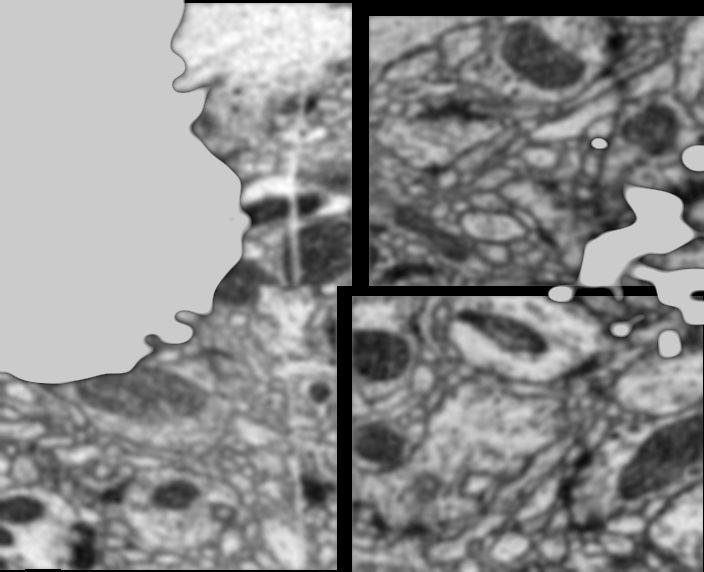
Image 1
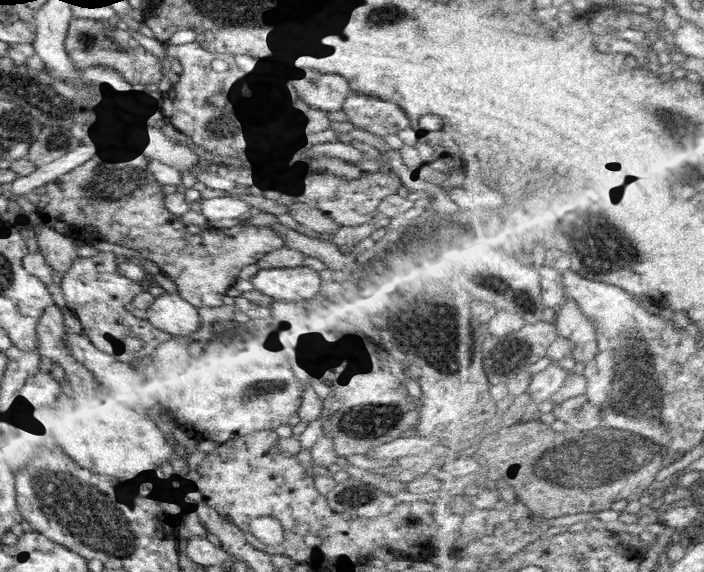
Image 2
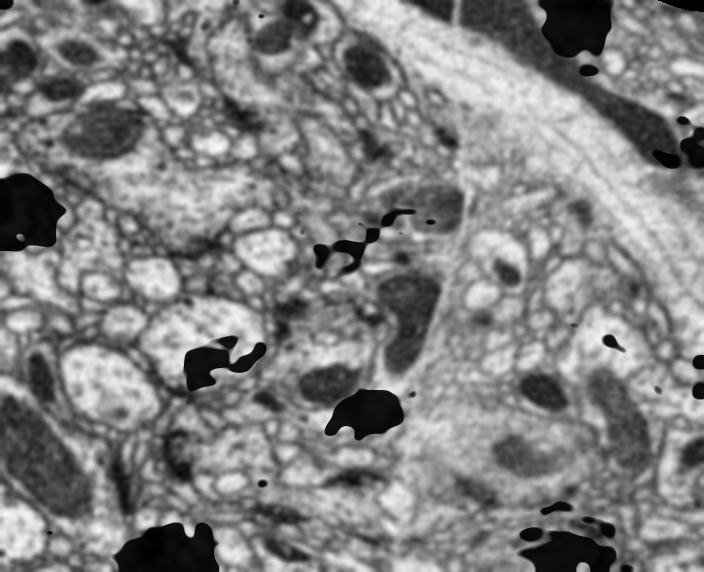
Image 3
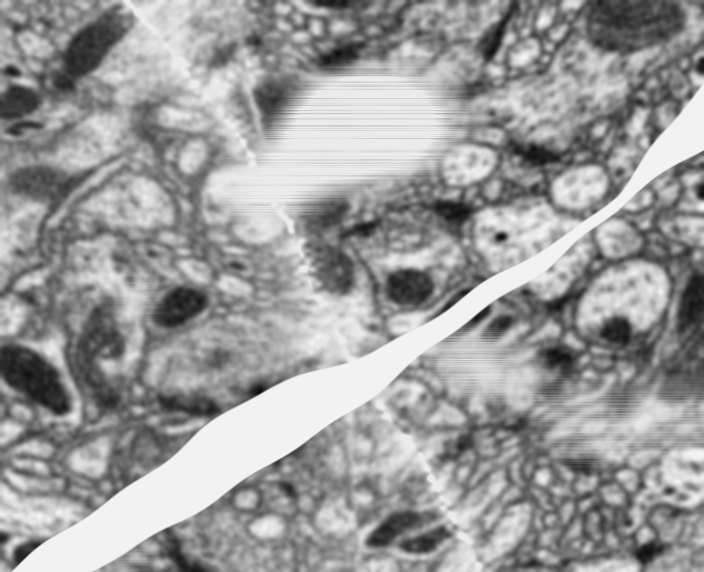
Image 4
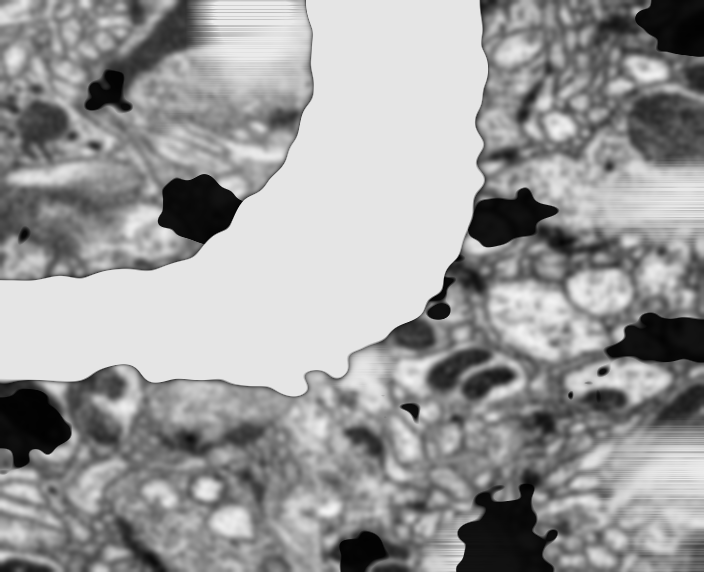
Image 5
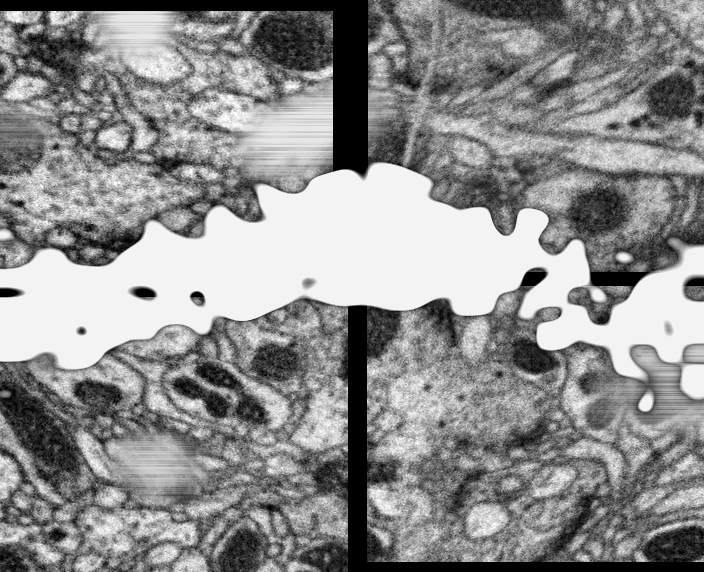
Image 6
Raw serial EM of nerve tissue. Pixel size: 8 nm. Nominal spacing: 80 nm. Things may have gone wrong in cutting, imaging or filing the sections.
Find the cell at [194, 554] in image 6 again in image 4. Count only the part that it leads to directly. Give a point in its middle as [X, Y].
[508, 534]

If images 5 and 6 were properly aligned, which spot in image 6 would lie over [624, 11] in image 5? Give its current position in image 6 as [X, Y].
[35, 35]

